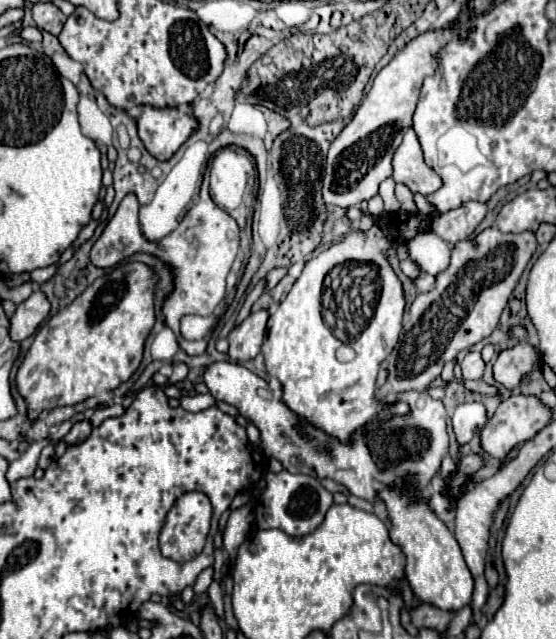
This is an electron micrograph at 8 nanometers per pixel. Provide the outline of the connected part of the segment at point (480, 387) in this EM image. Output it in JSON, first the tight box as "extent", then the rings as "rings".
{"extent":[464,379,498,396],"rings":[[[482,379],[478,381],[464,380],[464,387],[471,392],[495,396],[498,394],[498,389],[495,386],[488,385]]]}

